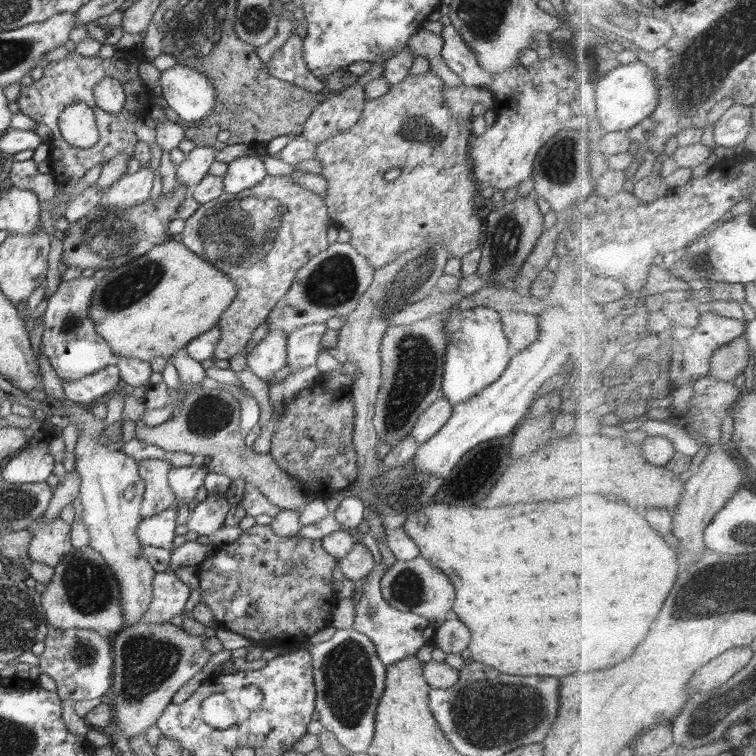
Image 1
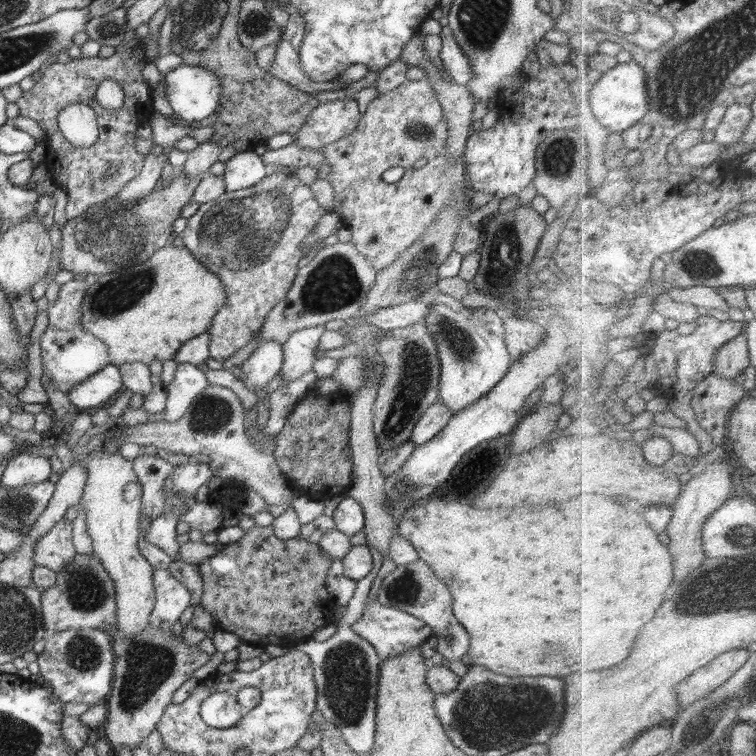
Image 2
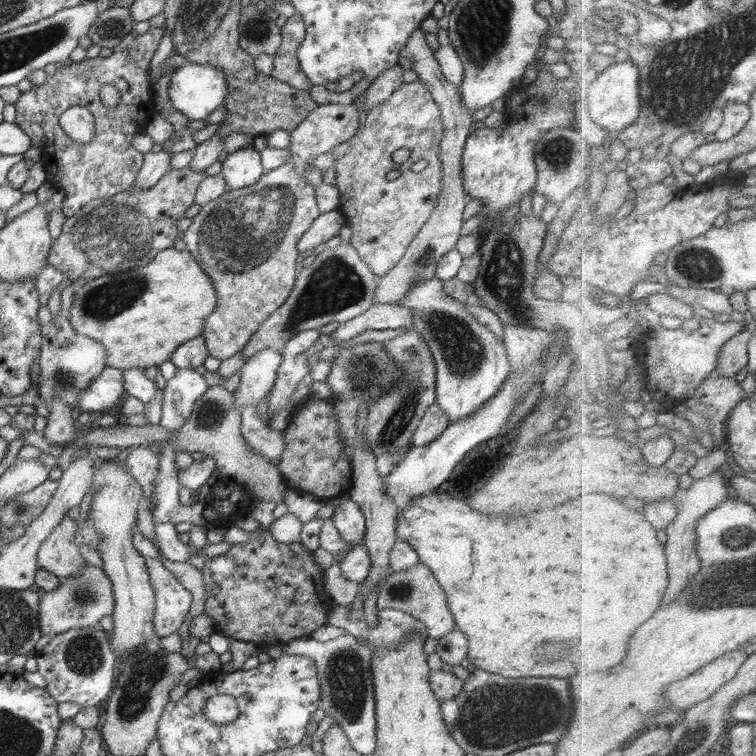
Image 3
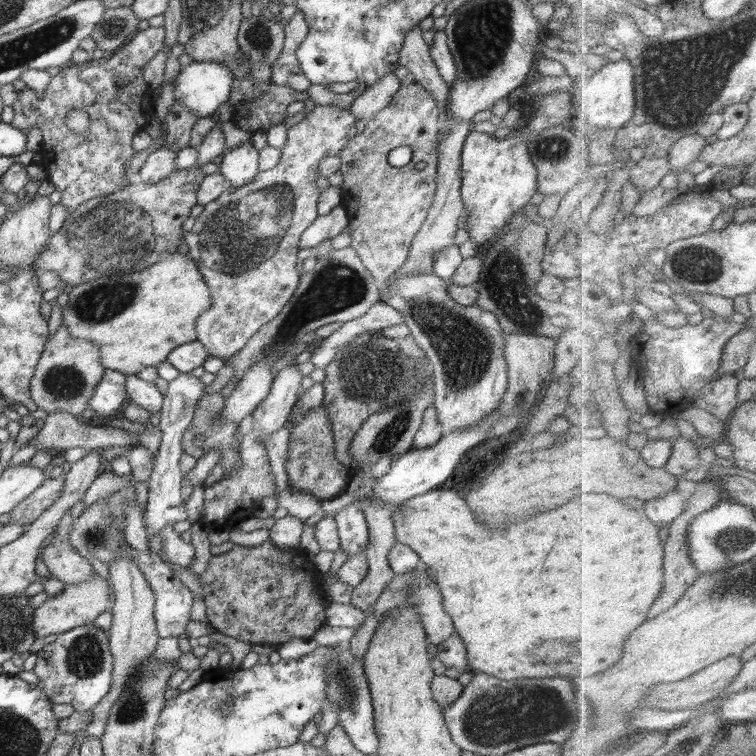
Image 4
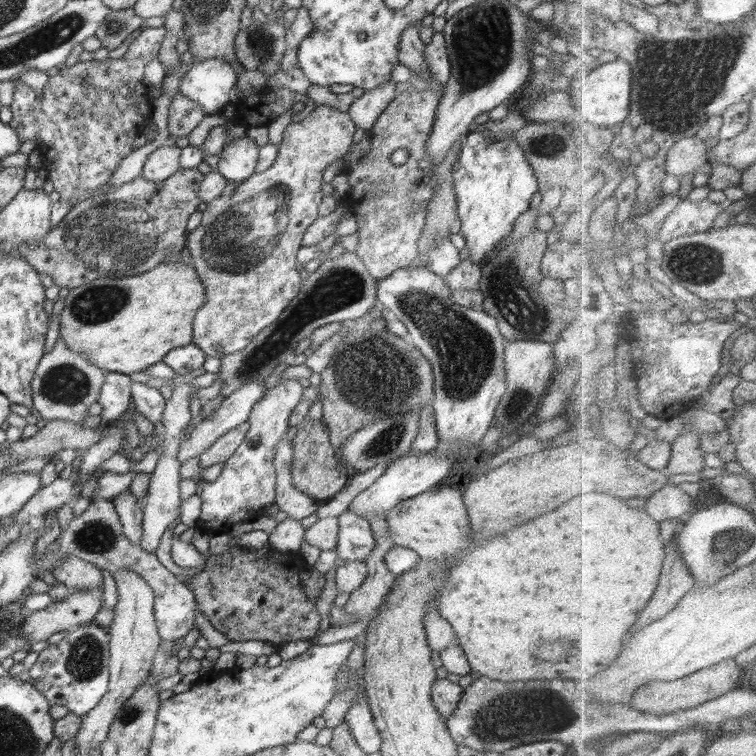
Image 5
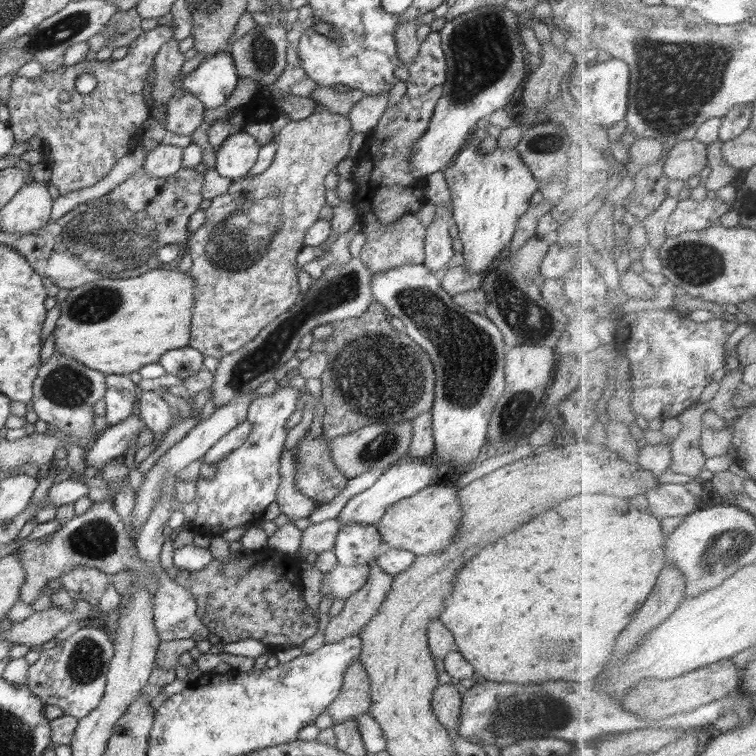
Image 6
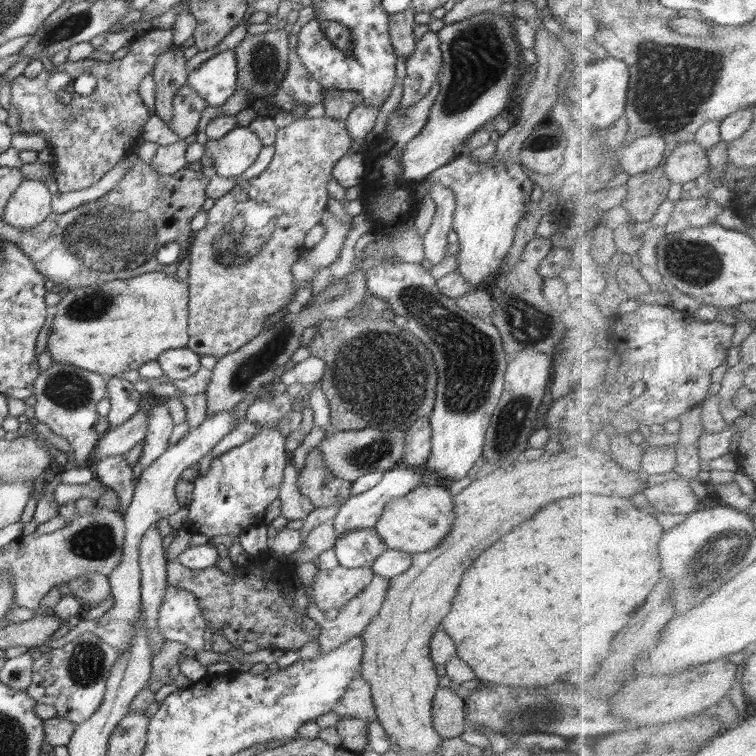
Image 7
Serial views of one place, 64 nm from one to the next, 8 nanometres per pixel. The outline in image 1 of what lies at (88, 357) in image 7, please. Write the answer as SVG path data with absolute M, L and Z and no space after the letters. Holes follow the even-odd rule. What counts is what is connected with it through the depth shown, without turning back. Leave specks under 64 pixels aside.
M168 240L128 263L112 269L97 281L88 317L94 321L96 333L110 345L114 357L151 361L157 356L170 359L184 349L194 338L217 326L222 313L235 295L235 284L221 270L202 260L182 243Z

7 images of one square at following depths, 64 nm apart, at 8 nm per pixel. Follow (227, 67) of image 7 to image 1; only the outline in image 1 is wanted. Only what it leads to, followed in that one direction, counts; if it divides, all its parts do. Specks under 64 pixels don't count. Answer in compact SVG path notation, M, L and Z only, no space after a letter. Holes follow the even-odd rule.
M183 64L162 71L159 91L180 119L202 121L213 111L217 90L212 79Z

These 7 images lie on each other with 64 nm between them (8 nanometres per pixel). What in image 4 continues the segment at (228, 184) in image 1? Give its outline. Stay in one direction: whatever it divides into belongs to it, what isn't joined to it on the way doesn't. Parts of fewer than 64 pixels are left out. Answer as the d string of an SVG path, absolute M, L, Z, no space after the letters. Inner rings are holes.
M251 141L226 150L218 172L231 184L232 188L240 188L248 184L259 172L259 150Z

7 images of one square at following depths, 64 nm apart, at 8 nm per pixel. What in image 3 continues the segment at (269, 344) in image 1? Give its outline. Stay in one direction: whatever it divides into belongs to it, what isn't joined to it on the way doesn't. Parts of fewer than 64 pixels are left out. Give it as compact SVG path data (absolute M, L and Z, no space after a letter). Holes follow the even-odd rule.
M264 349L248 359L239 370L240 386L234 391L238 411L250 405L258 405L260 399L274 387L282 356L274 349Z

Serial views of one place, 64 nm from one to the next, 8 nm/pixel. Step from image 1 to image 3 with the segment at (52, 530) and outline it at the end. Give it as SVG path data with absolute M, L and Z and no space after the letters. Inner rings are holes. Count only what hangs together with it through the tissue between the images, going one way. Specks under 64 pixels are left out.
M68 514L54 528L52 534L41 543L37 563L61 581L69 576L77 576L87 562L79 548L73 543L76 520Z

